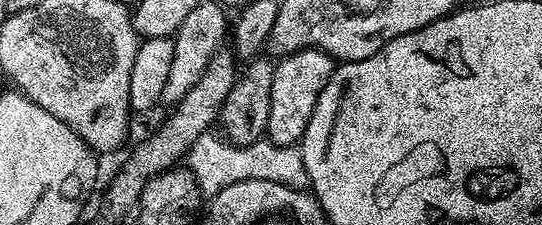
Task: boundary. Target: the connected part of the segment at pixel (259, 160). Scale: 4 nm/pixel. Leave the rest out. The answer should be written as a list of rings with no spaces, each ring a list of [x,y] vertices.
[[[211,129],[198,136],[186,155],[186,166],[192,171],[204,196],[215,196],[222,188],[246,180],[274,180],[295,190],[303,190],[308,186],[308,173],[299,145],[279,146],[261,140],[249,146],[237,146],[229,142],[227,137],[216,133],[215,129]]]

